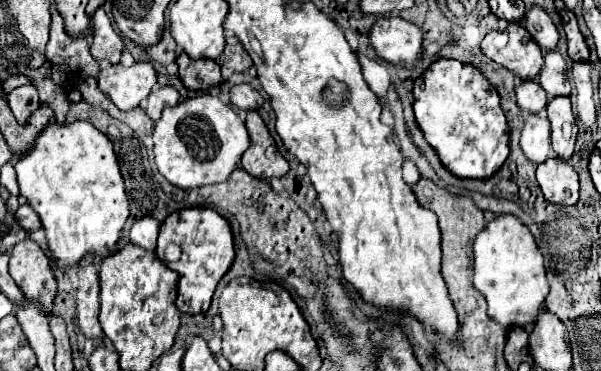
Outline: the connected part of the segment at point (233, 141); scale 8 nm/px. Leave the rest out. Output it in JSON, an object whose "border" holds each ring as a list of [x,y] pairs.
{"border":[[[206,93],[178,103],[176,107],[166,107],[160,121],[154,125],[154,155],[158,171],[180,189],[194,189],[202,185],[222,183],[238,167],[242,153],[248,149],[250,137],[244,125],[244,119],[228,103],[222,103],[218,95]]]}

